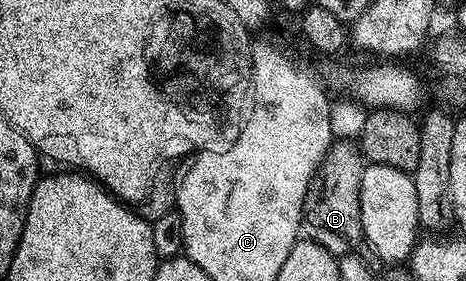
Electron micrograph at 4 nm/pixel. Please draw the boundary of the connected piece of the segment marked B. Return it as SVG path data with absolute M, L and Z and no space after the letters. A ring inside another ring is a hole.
M333 141L324 153L324 160L318 167L318 177L310 193L304 198L302 222L306 227L307 237L337 256L349 253L364 236L360 189L365 165L366 159L355 141Z

